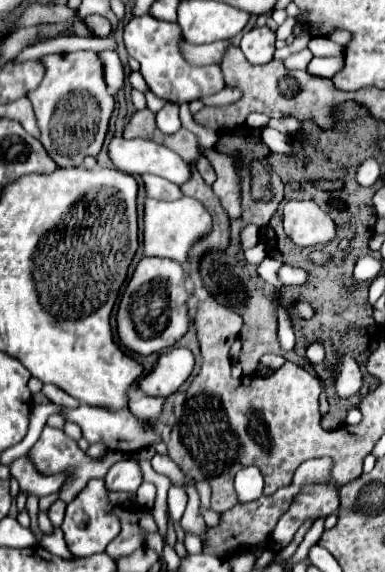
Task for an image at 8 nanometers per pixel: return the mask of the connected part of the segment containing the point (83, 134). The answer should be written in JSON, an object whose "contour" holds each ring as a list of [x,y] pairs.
{"contour":[[[71,52],[63,56],[51,54],[41,58],[41,62],[47,70],[45,78],[27,94],[41,132],[39,142],[57,166],[81,166],[87,156],[99,154],[115,106],[115,100],[107,92],[103,80],[103,66],[95,52]]]}

